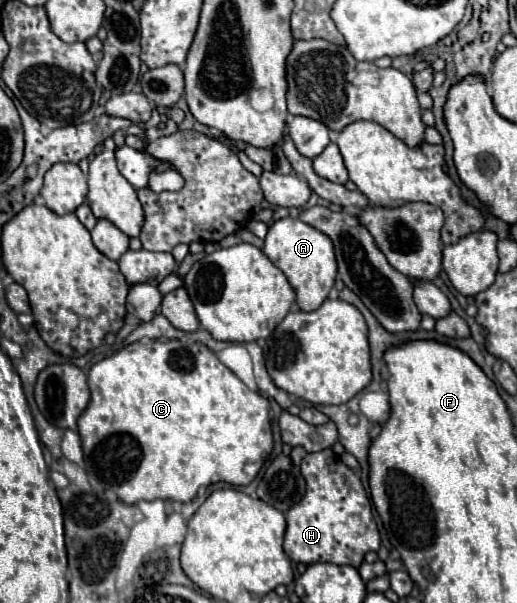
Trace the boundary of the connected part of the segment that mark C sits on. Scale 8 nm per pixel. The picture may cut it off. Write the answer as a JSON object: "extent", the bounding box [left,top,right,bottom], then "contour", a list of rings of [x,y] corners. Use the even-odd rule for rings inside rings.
{"extent":[77,340,273,504],"contour":[[[139,340],[93,364],[87,378],[91,402],[77,422],[85,470],[91,486],[111,490],[125,504],[157,498],[189,502],[199,486],[213,482],[247,486],[273,450],[269,400],[245,386],[203,344]]]}

